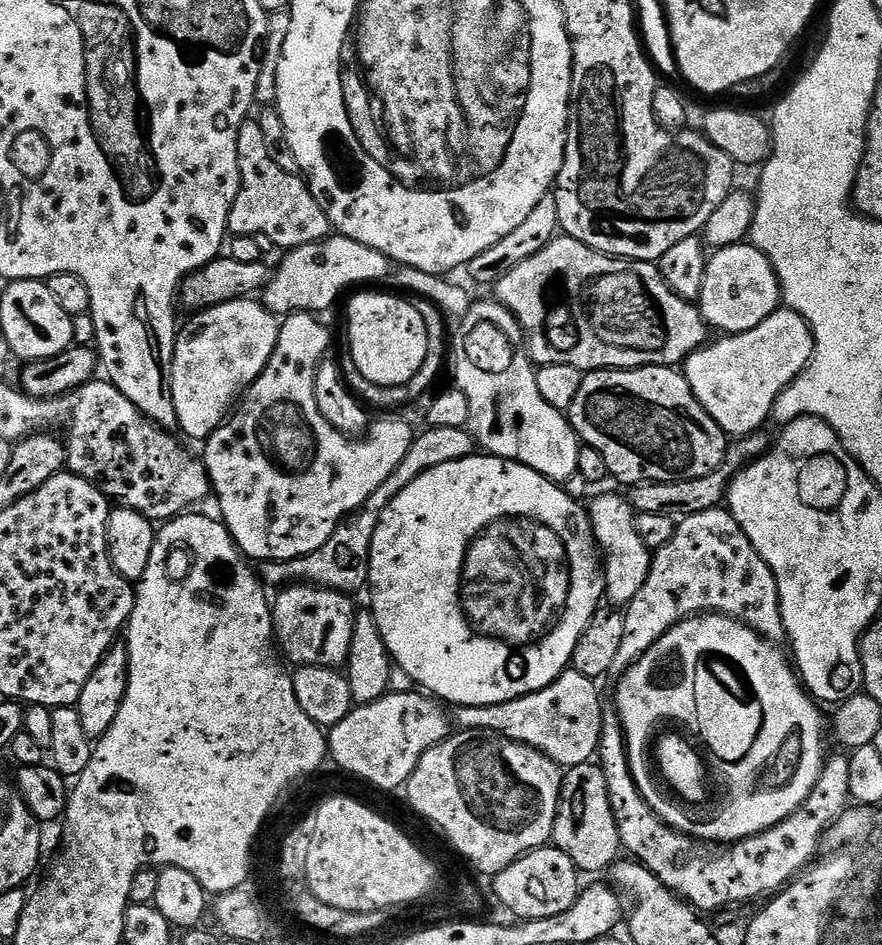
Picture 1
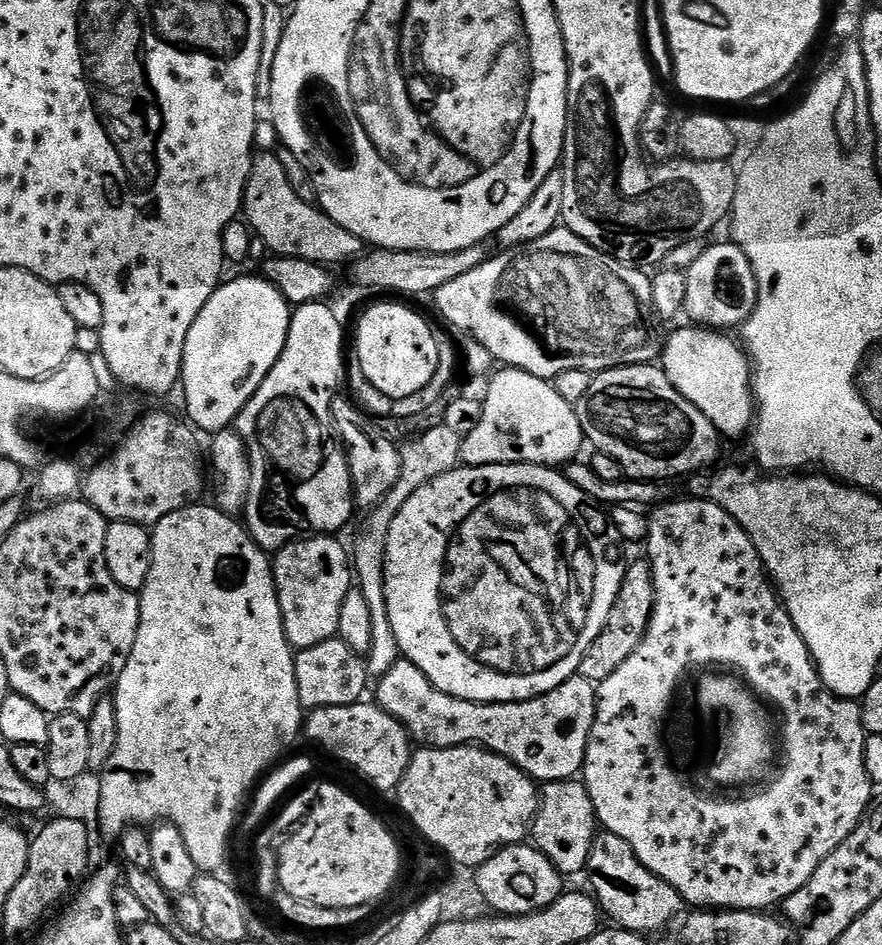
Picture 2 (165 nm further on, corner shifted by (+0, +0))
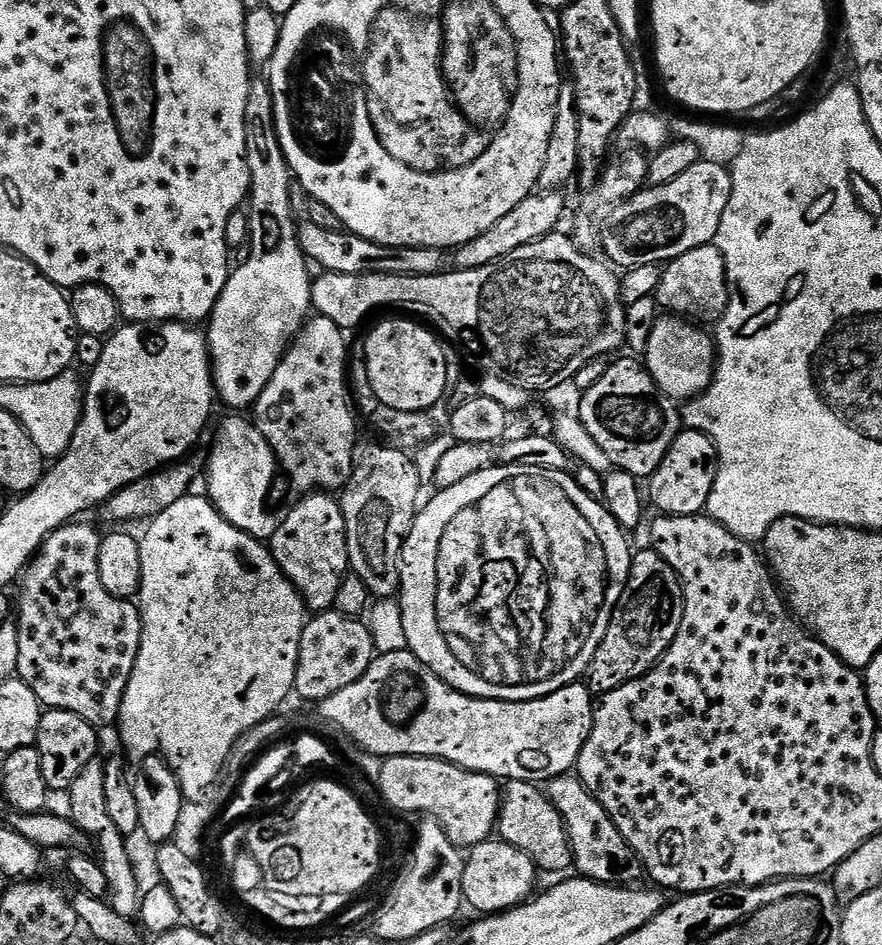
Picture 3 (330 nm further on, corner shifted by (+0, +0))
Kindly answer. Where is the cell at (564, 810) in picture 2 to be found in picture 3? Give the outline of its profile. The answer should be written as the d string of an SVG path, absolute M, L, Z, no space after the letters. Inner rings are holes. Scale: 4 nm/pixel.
M510 780L503 785L498 836L504 843L522 850L531 858L537 869L564 872L573 867L572 843L564 825L562 814L550 802L547 791L540 792L535 783L527 780Z

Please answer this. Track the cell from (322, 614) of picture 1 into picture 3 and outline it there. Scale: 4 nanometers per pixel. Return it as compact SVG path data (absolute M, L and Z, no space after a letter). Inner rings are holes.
M308 494L303 497L301 504L292 508L292 513L285 520L277 523L270 541L272 556L278 562L282 574L298 590L298 594L304 600L305 609L309 613L329 611L335 605L338 598L338 586L342 586L344 577L349 575L348 563L348 539L346 538L346 522L344 521L344 509L341 501L336 500L332 494Z

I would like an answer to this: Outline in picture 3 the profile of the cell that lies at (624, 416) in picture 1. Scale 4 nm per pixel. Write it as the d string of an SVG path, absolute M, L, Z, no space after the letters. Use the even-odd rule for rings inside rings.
M613 359L609 363L606 374L581 395L584 397L580 400L578 415L586 430L590 430L590 438L598 442L613 466L637 478L649 478L681 433L682 412L677 401L657 386L639 359L628 359L632 360Z

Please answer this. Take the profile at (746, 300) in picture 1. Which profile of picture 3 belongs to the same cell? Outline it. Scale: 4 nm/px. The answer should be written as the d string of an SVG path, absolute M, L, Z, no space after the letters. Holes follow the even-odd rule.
M715 243L698 246L667 261L663 265L655 297L657 305L665 313L687 318L704 326L715 325L721 320L728 305L728 275L722 254L716 249Z

